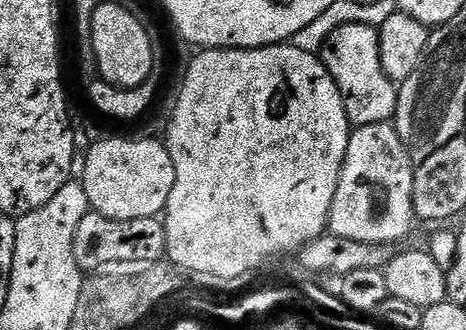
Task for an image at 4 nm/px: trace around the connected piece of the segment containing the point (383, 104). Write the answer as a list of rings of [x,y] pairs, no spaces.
[[[341,24],[325,40],[325,45],[319,49],[321,61],[325,64],[326,70],[331,74],[331,78],[339,86],[341,97],[347,110],[347,118],[350,125],[360,126],[363,124],[384,124],[392,121],[393,111],[397,108],[397,88],[398,85],[387,74],[381,65],[381,55],[379,54],[378,29],[369,24]]]

